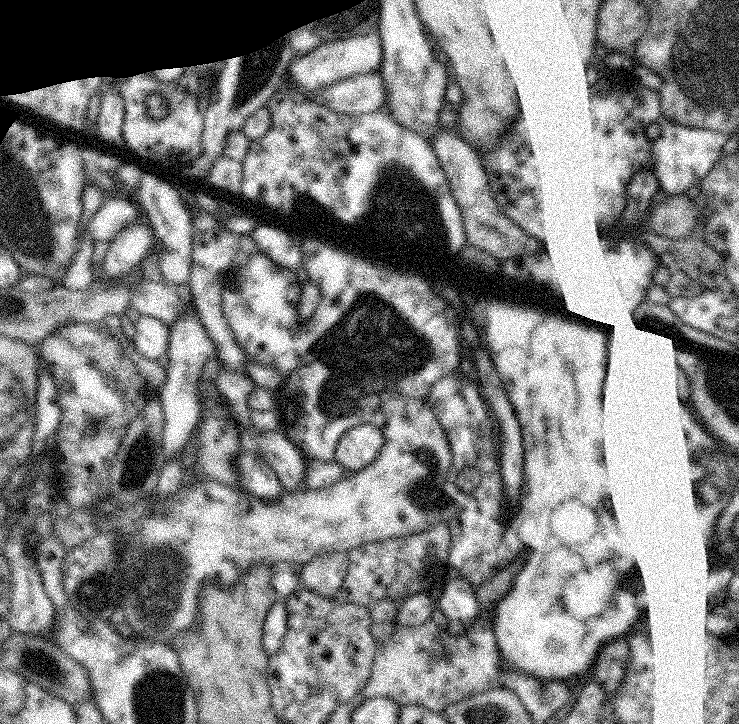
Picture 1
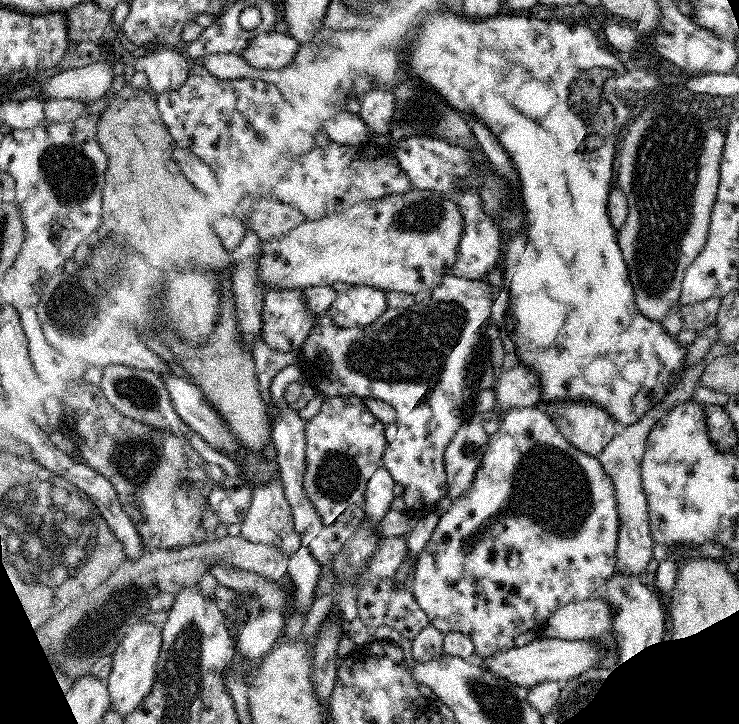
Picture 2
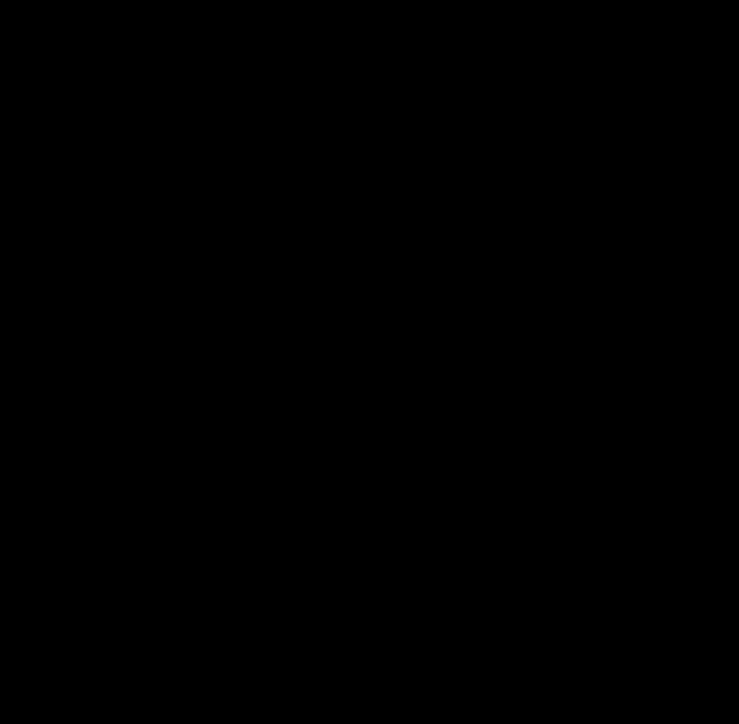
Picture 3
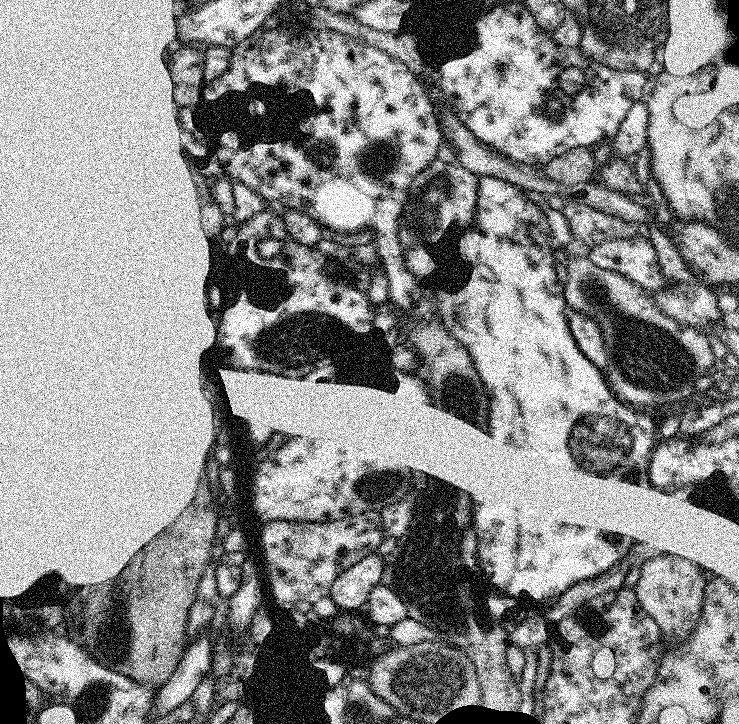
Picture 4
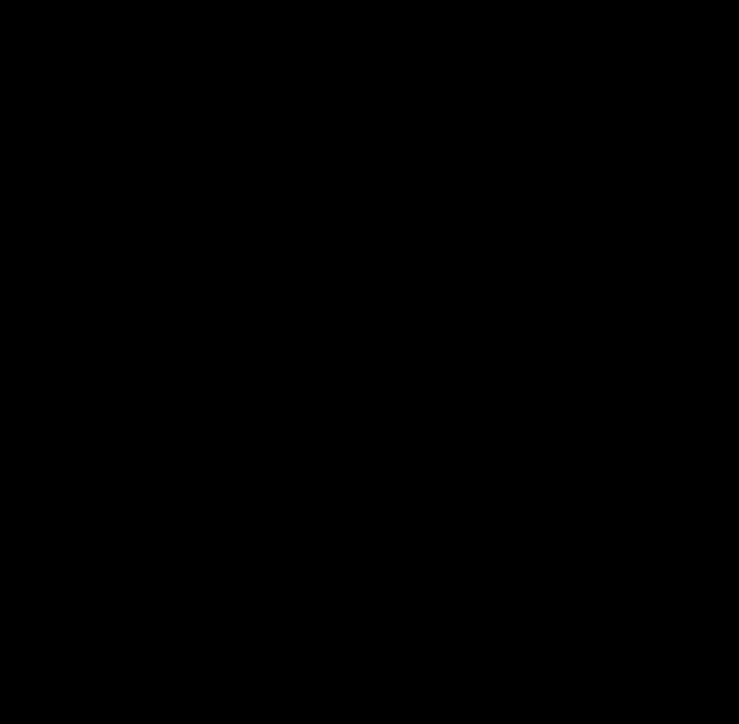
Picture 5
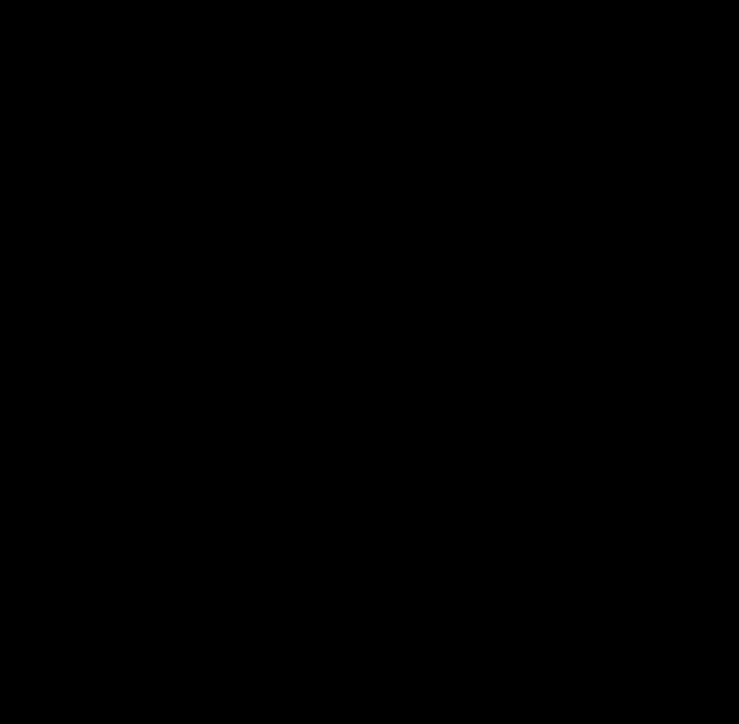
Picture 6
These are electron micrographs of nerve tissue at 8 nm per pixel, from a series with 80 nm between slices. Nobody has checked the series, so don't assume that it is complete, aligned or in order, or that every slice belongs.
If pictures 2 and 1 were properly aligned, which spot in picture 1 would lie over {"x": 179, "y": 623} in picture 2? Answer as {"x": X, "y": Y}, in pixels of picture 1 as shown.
{"x": 32, "y": 262}

